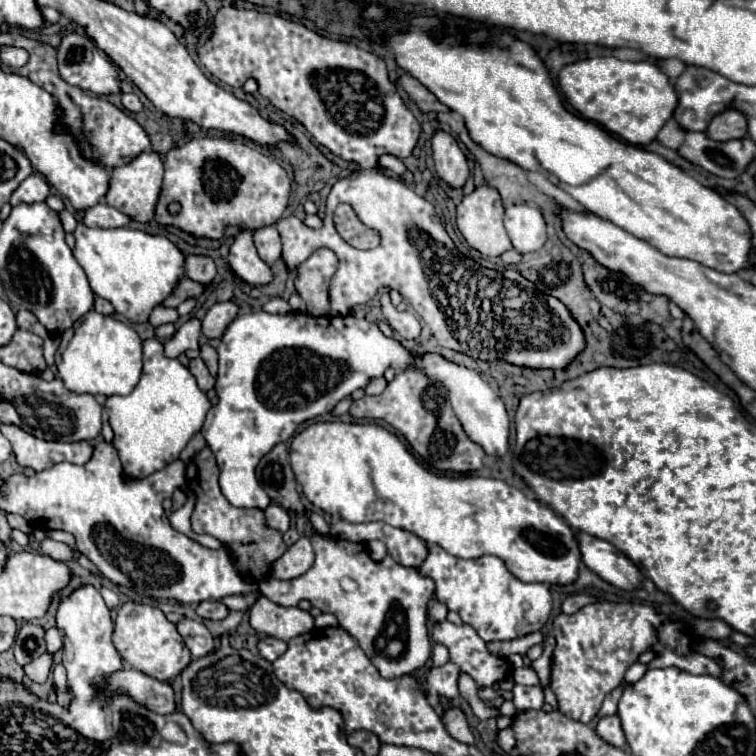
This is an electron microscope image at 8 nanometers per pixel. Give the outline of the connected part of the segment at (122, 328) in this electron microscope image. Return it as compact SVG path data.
M89 310L77 320L71 338L61 342L55 354L59 378L67 390L77 394L129 394L141 376L141 344L141 338L131 326L115 320L113 316Z

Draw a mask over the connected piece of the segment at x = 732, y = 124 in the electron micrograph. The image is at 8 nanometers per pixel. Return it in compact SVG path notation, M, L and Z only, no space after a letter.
M725 110L709 122L705 134L717 142L745 138L747 136L747 118L739 110Z

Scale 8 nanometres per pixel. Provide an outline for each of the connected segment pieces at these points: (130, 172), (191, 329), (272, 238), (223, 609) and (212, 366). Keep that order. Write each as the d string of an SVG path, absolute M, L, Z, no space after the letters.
M141 152L129 164L113 168L109 192L105 196L107 204L121 210L127 216L131 216L133 220L149 222L149 220L153 220L155 202L157 202L159 190L161 190L161 180L163 180L163 160L161 160L159 152Z
M191 318L185 324L179 326L179 330L165 342L165 356L177 358L185 350L199 348L199 336L201 336L201 320Z
M263 226L263 228L255 230L253 238L255 238L259 258L265 264L271 266L273 262L277 262L281 258L281 238L279 238L279 232L275 230L275 226Z
M207 600L197 606L197 614L209 620L223 620L229 614L229 608L221 600Z
M203 344L203 346L201 346L201 358L205 360L209 372L211 372L213 376L217 376L217 350L215 350L213 346L209 346L209 344Z

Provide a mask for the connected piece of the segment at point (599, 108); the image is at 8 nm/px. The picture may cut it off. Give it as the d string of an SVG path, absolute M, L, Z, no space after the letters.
M615 56L577 60L563 66L559 72L559 86L567 96L567 102L583 118L601 124L605 130L619 134L635 146L653 142L677 106L677 94L667 74L657 64L647 60L631 62Z

